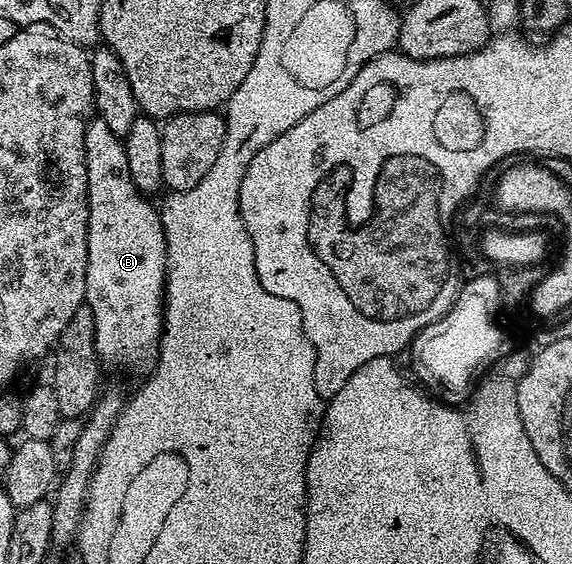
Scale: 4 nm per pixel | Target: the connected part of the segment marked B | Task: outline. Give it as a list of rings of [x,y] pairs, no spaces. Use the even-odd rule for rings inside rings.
[[[95,116],[87,120],[86,134],[84,135],[84,151],[86,152],[86,166],[88,167],[88,191],[90,192],[90,218],[88,219],[88,263],[86,264],[86,299],[94,322],[96,323],[96,347],[99,358],[103,362],[115,361],[118,365],[130,364],[138,369],[141,365],[147,367],[155,364],[158,356],[158,347],[162,340],[162,327],[164,324],[164,294],[166,292],[166,232],[162,226],[162,214],[157,208],[149,205],[147,198],[139,193],[137,187],[132,184],[132,171],[128,171],[128,155],[123,138],[117,137],[112,131],[108,131],[108,123],[104,119]]]

